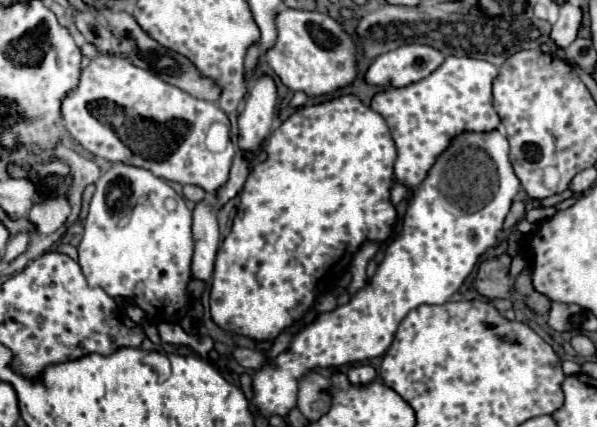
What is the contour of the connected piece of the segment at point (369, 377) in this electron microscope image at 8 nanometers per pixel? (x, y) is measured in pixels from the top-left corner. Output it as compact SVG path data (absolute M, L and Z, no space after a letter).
M368 364L350 366L350 370L346 370L346 376L348 376L350 384L354 384L354 386L366 386L366 384L372 384L376 380L376 372Z

